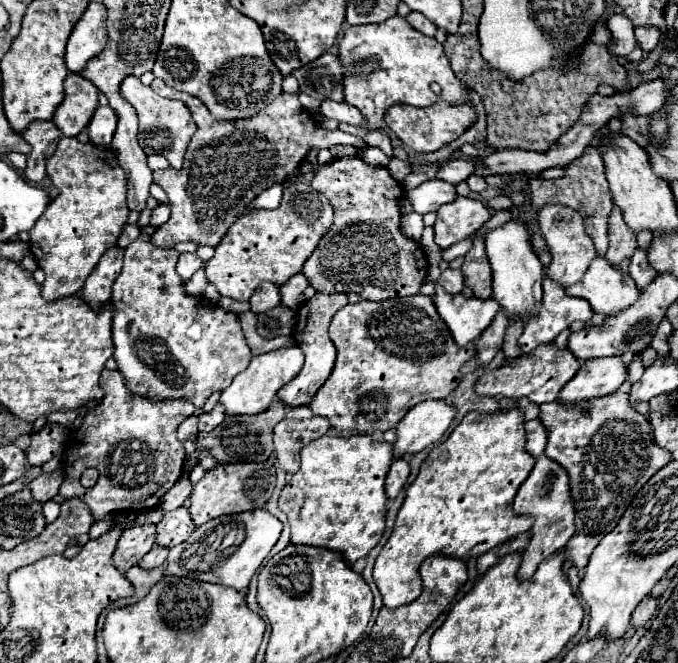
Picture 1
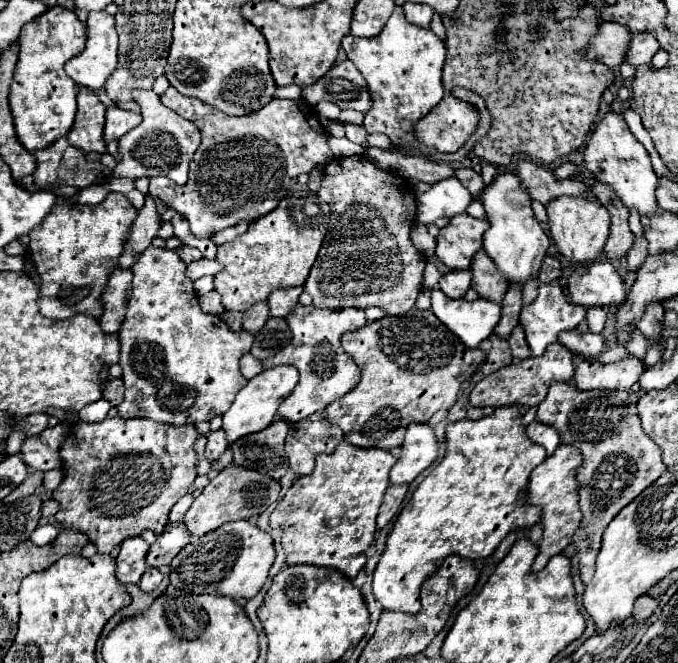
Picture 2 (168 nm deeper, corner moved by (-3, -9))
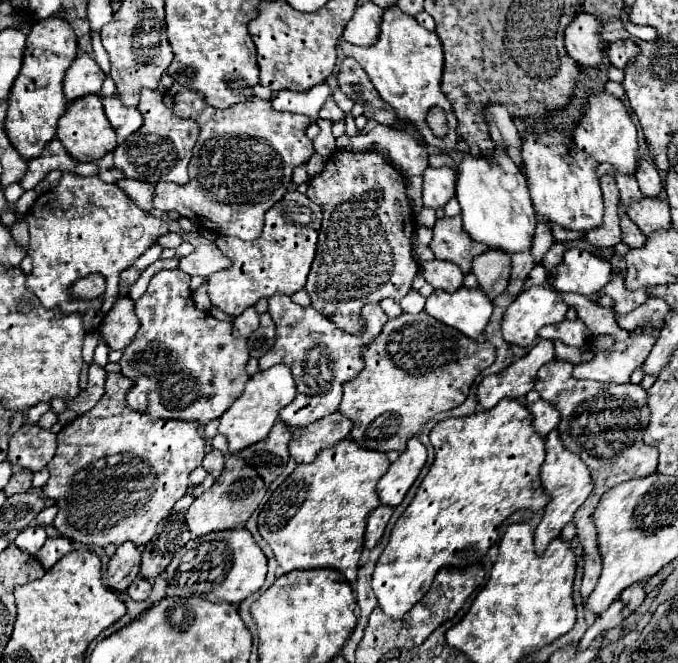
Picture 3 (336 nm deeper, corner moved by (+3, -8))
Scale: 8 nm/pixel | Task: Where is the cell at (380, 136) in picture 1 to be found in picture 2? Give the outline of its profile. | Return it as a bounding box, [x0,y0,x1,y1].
[345,125,369,149]

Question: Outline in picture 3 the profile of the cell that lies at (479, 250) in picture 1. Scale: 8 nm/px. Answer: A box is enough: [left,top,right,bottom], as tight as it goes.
[473,250,511,300]

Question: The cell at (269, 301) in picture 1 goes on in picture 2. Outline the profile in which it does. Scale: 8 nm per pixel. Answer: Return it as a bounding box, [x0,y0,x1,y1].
[243,301,269,333]

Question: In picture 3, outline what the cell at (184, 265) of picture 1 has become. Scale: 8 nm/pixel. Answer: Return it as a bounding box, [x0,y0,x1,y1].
[179,244,231,278]

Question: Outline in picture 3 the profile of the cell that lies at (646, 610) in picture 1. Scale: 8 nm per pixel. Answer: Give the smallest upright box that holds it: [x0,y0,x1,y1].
[619,582,645,610]

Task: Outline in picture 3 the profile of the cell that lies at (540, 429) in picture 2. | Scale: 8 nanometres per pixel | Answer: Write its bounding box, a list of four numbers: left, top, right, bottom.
[527,400,561,436]

